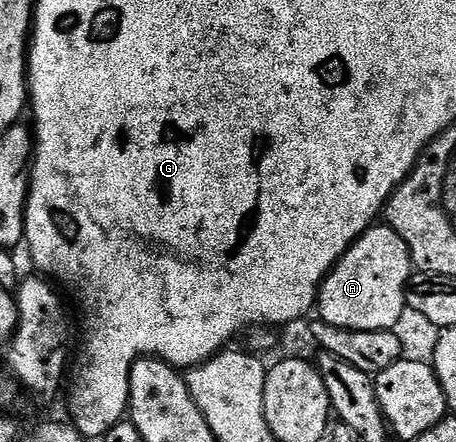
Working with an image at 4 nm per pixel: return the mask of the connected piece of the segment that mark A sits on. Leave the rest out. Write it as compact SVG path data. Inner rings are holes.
M375 224L350 244L345 255L335 262L333 269L321 281L316 296L317 316L332 327L344 327L352 331L394 329L406 309L406 285L411 276L410 252L404 239L400 239L400 235L396 235L389 225Z

